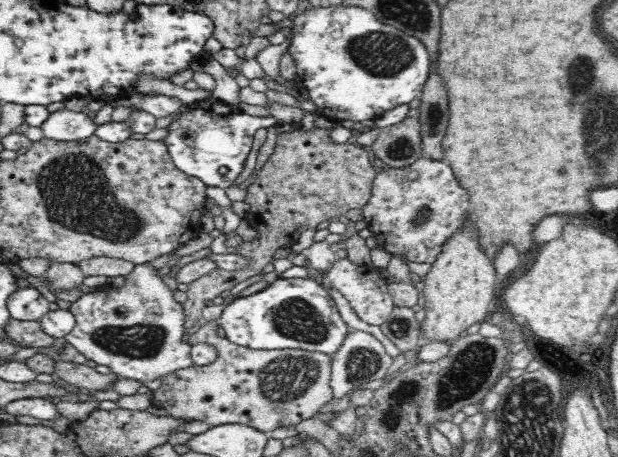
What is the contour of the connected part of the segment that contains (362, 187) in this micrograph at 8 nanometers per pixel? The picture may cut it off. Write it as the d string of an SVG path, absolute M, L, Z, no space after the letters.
M294 125L293 131L276 134L273 154L261 168L258 178L247 188L248 192L244 198L245 203L249 203L251 207L245 220L251 224L258 235L252 242L241 242L236 247L236 253L250 259L250 264L246 268L233 271L225 271L217 267L203 277L187 284L188 289L185 291L187 299L182 303L183 312L185 312L185 329L193 327L201 319L201 311L209 299L219 297L222 291L231 289L240 281L261 273L263 267L273 259L275 251L280 247L297 242L303 231L316 228L319 223L324 221L338 219L350 209L362 209L369 203L376 173L373 166L369 164L369 156L365 147L334 143L329 136L331 130L331 128L314 127L309 131L303 131L300 126Z

